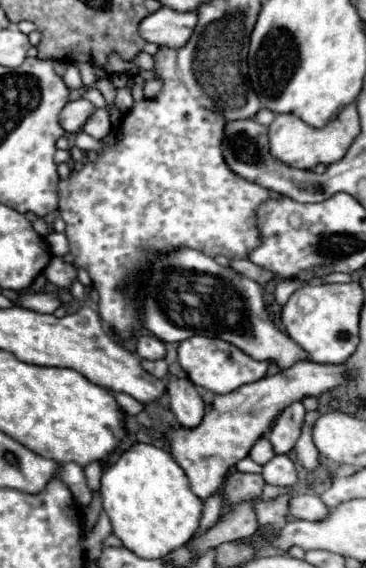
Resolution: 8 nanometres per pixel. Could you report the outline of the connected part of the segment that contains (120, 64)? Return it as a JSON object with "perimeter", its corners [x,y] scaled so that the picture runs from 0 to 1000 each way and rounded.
{"perimeter":[[[303,97],[292,114],[260,118],[260,129],[265,129],[265,136],[292,136],[298,129],[358,129],[358,132],[369,132],[374,118],[363,111],[347,111],[336,104],[325,104],[320,97]]]}

